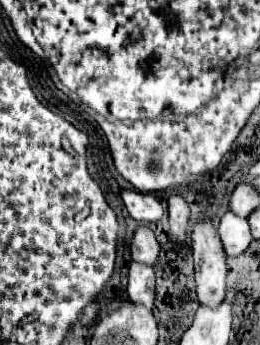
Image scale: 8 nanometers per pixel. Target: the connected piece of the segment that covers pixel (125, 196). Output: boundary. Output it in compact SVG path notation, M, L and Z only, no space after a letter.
M122 191L122 201L132 219L144 225L158 223L164 215L164 205L154 195L144 195L136 191Z

